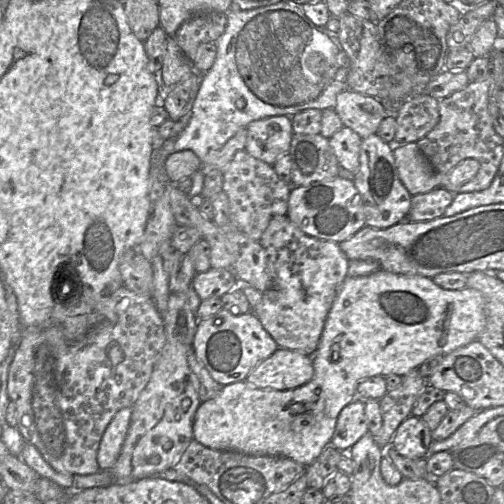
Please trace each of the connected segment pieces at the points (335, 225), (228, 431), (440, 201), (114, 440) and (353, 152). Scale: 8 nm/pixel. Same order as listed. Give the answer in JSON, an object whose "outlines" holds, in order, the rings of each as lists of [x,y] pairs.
{"outlines":[[[[338,176],[293,188],[288,198],[287,216],[306,235],[337,244],[349,239],[365,226],[358,190],[353,181]]],[[[378,269],[368,276],[346,278],[332,304],[325,321],[318,348],[312,356],[314,367],[314,376],[312,380],[298,388],[285,391],[257,388],[251,386],[246,381],[228,384],[222,388],[215,398],[202,402],[199,405],[193,422],[194,439],[203,446],[214,450],[233,451],[252,456],[285,457],[307,467],[321,455],[327,446],[330,445],[336,428],[337,418],[342,409],[358,397],[357,386],[360,382],[374,376],[404,376],[412,369],[418,369],[420,365],[433,356],[445,356],[454,350],[477,340],[485,326],[486,301],[483,294],[478,290],[468,287],[458,290],[446,290],[436,285],[431,278],[418,275],[394,274],[382,269]]],[[[436,188],[427,193],[412,196],[406,221],[424,222],[443,216],[445,209],[453,201],[454,195],[446,189]]],[[[132,407],[119,410],[106,427],[97,452],[100,470],[111,470],[117,462],[130,426],[131,414]]],[[[343,126],[328,141],[338,164],[352,174],[356,174],[360,165],[362,138],[350,128]]]]}

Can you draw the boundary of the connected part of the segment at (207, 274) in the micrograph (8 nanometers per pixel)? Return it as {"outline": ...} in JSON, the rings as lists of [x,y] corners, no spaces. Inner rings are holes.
{"outline":[[[214,269],[197,273],[192,286],[201,300],[221,298],[240,285],[231,269]]]}

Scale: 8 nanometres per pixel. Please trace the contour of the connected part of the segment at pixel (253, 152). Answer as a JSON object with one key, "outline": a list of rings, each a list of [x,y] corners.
{"outline":[[[282,115],[255,120],[246,130],[245,151],[252,157],[273,166],[280,156],[288,153],[293,136],[291,117]]]}

